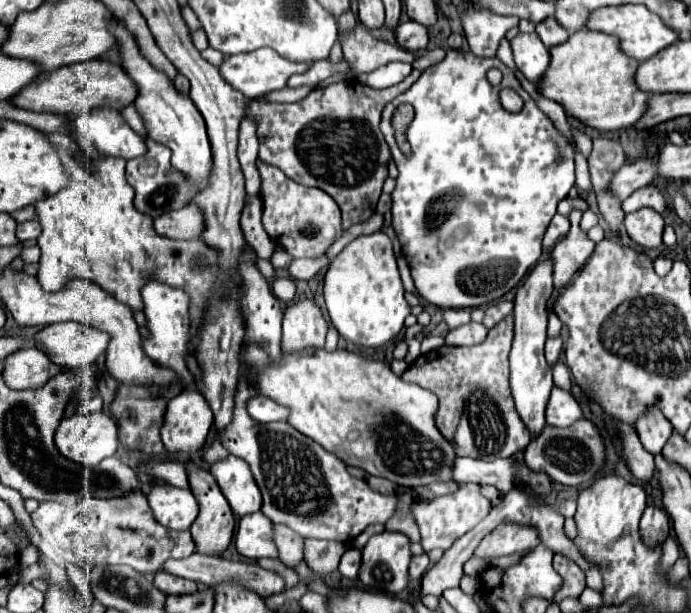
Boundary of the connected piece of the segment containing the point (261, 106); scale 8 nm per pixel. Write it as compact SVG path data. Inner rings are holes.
M412 70L412 74L402 80L396 86L374 90L370 86L360 84L358 80L344 80L338 84L332 84L324 90L310 92L304 100L296 104L278 104L270 100L250 100L244 110L244 118L250 118L256 122L256 136L260 142L260 158L266 164L272 164L280 168L288 178L296 180L304 186L316 186L330 194L340 210L342 210L342 230L348 230L352 224L366 222L378 204L382 184L388 176L388 160L390 160L390 148L378 128L380 114L384 106L408 90L416 80L420 78L420 70Z

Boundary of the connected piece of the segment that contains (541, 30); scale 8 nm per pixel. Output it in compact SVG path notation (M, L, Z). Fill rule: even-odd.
M548 16L544 22L540 22L540 24L536 26L536 34L540 36L540 40L544 42L546 48L556 46L556 44L562 44L562 42L570 36L552 16Z

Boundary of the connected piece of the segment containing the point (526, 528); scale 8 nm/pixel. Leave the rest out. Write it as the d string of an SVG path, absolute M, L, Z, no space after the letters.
M506 522L500 524L496 530L492 530L476 548L476 556L480 558L498 558L498 556L510 556L516 552L528 552L534 550L540 544L540 534L530 524L516 524Z

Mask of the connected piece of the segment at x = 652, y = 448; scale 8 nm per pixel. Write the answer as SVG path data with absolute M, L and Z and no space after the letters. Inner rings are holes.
M650 408L644 416L640 416L640 420L636 422L636 432L640 436L642 446L650 452L650 454L660 454L664 444L668 442L668 438L672 436L672 424L662 416L660 410Z

